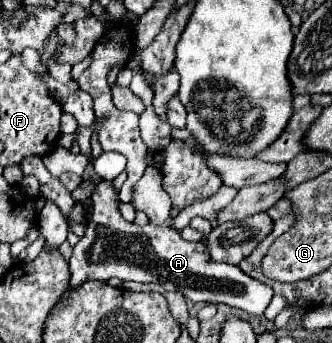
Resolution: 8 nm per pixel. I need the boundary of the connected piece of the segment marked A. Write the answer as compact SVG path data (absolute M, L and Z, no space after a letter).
M111 181L97 183L93 189L93 195L91 195L91 201L93 201L93 215L89 219L87 231L75 245L73 255L69 259L69 271L71 271L69 289L77 289L85 281L109 281L111 277L117 277L121 281L161 283L167 291L177 291L195 303L223 303L229 307L241 309L249 315L265 313L267 305L271 303L271 287L267 287L261 281L251 279L235 265L213 261L209 257L209 249L205 249L203 243L189 243L177 231L173 231L169 227L161 227L161 225L153 225L153 223L139 227L135 223L127 223L119 213L119 194Z

